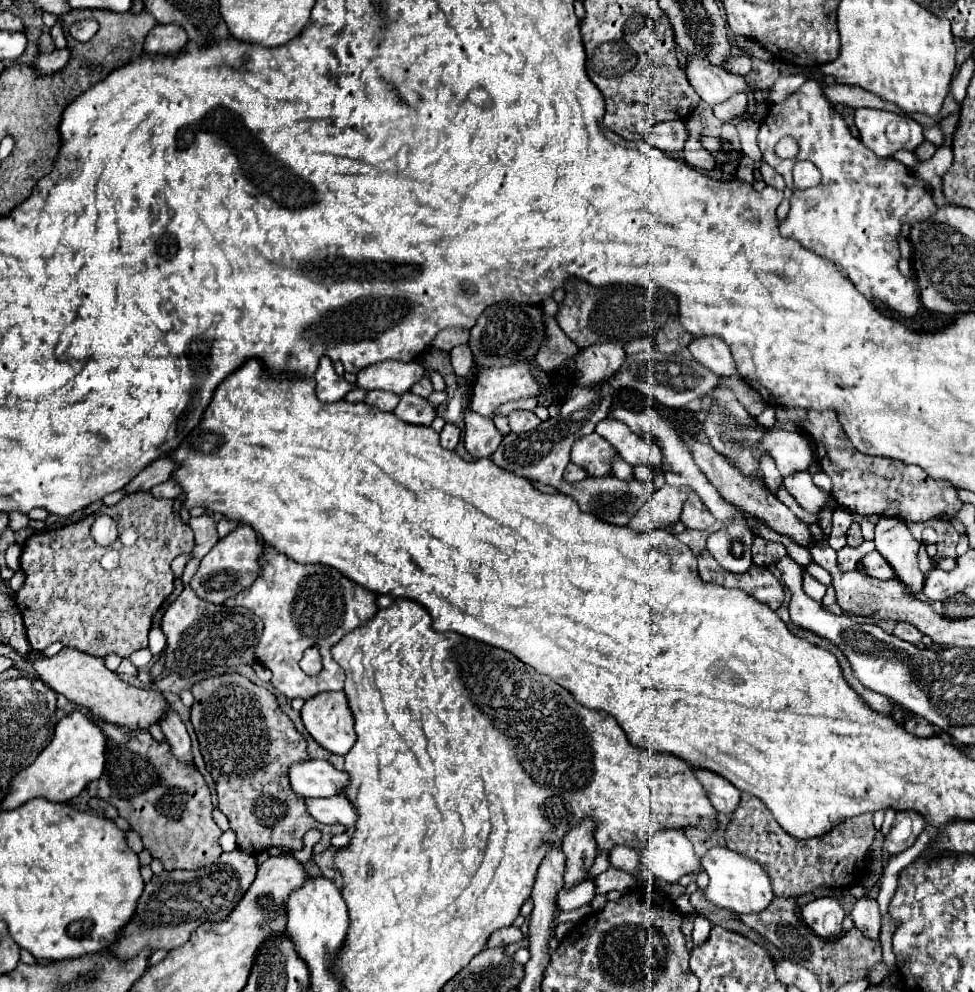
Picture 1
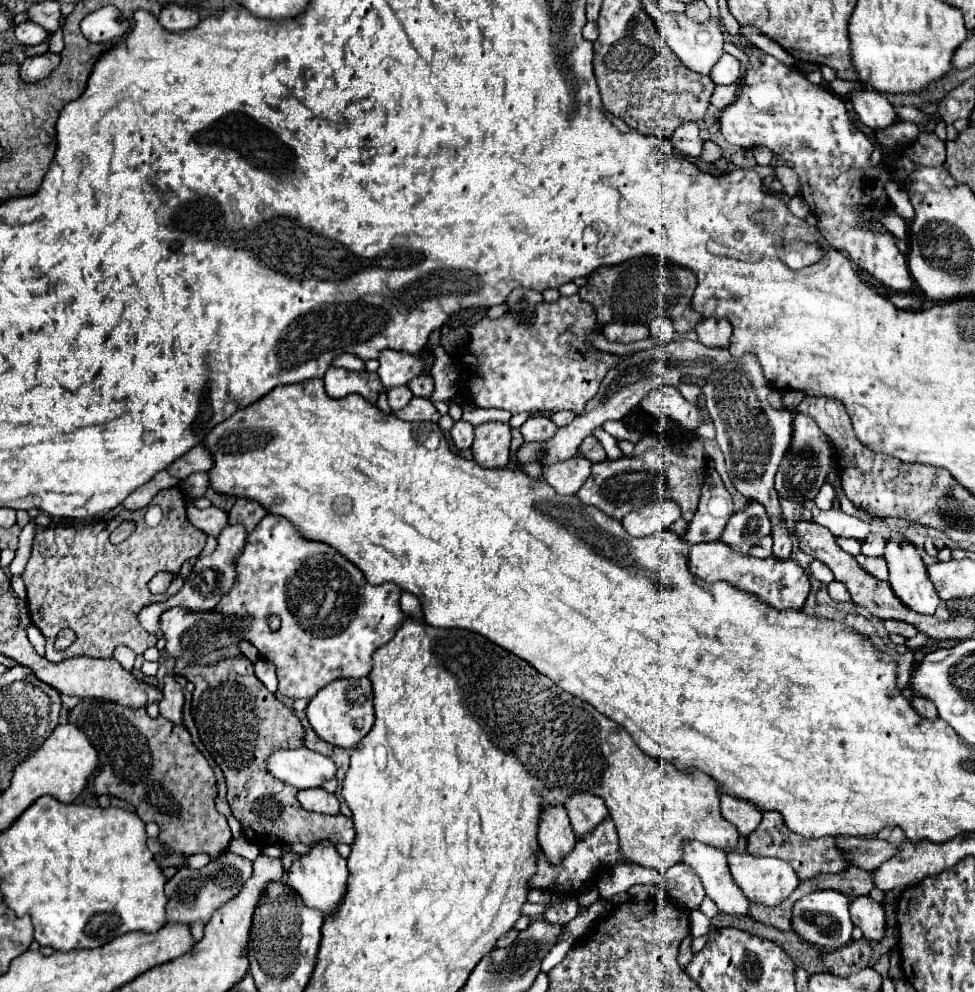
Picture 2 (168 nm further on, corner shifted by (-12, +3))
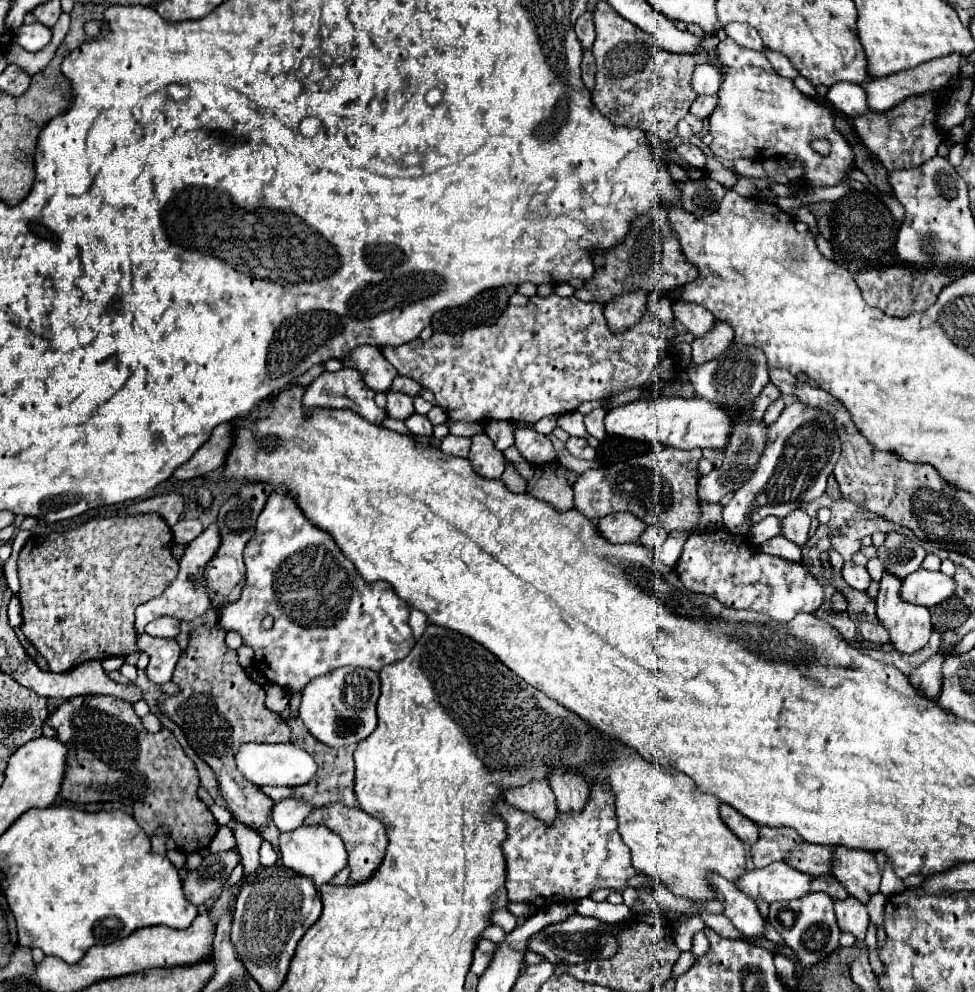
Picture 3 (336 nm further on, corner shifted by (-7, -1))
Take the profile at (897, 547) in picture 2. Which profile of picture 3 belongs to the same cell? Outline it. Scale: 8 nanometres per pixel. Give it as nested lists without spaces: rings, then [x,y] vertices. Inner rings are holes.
[[[885,572],[883,580],[881,580],[877,602],[875,602],[877,604],[877,618],[879,618],[881,626],[889,632],[889,638],[891,638],[889,642],[893,644],[893,648],[901,654],[913,654],[929,642],[933,631],[931,614],[925,606],[915,606],[915,604],[903,602],[899,598],[899,588],[901,588],[901,580]]]

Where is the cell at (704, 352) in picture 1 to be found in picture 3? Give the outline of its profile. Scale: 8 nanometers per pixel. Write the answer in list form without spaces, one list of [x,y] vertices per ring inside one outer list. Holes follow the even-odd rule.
[[[673,302],[673,316],[675,320],[679,320],[695,338],[707,334],[713,324],[715,324],[715,318],[713,314],[709,314],[709,310],[705,310],[703,306],[697,306],[697,304],[689,304],[689,302]]]

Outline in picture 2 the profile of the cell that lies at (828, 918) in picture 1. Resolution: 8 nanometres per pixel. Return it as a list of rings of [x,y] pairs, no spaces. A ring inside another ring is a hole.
[[[838,890],[812,892],[794,904],[792,926],[802,940],[816,944],[822,950],[842,948],[852,940],[852,928],[854,928],[854,924],[850,922],[850,898]]]

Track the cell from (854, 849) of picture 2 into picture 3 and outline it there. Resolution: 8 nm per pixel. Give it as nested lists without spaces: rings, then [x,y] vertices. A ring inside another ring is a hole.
[[[801,844],[797,850],[791,850],[789,858],[785,862],[801,872],[821,876],[829,874],[831,870],[831,858],[833,858],[835,848],[833,846],[817,846],[817,844]]]

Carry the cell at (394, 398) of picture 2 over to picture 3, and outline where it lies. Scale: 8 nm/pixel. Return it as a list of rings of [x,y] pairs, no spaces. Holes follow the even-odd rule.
[[[389,390],[387,392],[387,406],[385,406],[389,418],[397,418],[397,420],[405,420],[409,418],[415,408],[413,408],[413,398],[407,396],[407,394],[401,394],[401,392],[393,392]]]

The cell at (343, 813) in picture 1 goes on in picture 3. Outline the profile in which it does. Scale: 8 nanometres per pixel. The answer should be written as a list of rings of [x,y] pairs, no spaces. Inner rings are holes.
[[[281,800],[273,806],[271,810],[271,822],[281,830],[281,832],[289,832],[297,826],[301,826],[301,822],[309,816],[311,812],[311,804],[303,802],[303,800]]]

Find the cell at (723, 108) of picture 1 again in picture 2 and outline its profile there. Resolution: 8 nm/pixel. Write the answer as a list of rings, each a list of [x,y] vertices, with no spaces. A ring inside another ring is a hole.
[[[734,82],[734,84],[730,84],[730,86],[716,86],[710,102],[712,102],[716,108],[724,110],[730,102],[734,102],[734,98],[738,96],[738,90],[740,90],[740,82]]]

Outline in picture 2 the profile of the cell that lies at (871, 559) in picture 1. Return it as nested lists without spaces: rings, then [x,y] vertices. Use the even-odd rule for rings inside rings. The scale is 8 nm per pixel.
[[[858,554],[856,556],[856,560],[858,560],[858,564],[866,570],[866,572],[870,572],[874,578],[878,578],[878,580],[888,580],[888,566],[886,566],[886,562],[884,562],[884,556],[864,556],[864,554]]]

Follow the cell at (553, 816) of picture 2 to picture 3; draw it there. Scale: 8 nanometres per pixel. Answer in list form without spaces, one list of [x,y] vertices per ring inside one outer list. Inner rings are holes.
[[[545,780],[545,782],[527,782],[525,786],[505,790],[505,800],[511,806],[521,808],[521,810],[525,810],[525,812],[533,814],[535,818],[541,818],[549,824],[557,816],[555,796],[549,788],[549,780]]]

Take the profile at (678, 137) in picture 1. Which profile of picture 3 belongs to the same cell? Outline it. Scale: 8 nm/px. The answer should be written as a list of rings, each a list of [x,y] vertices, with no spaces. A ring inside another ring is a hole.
[[[681,144],[681,146],[677,146],[677,154],[679,154],[691,168],[705,170],[707,158],[705,158],[705,154],[703,154],[697,146],[693,146],[693,144]]]

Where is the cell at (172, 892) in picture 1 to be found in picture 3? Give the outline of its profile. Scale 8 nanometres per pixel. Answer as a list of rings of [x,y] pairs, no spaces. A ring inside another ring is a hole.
[[[235,850],[209,854],[203,858],[203,864],[197,870],[191,870],[189,876],[183,880],[183,890],[189,902],[195,906],[207,902],[217,890],[221,890],[239,864],[239,854]]]

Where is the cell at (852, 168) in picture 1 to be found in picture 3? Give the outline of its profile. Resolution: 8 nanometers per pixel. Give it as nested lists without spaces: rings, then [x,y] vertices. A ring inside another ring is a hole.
[[[729,36],[719,42],[715,58],[721,66],[723,82],[717,92],[717,108],[709,116],[713,136],[711,152],[723,160],[737,158],[775,158],[795,152],[803,162],[803,180],[807,186],[837,186],[853,168],[853,150],[835,130],[833,114],[825,104],[801,94],[791,80],[779,76],[761,52],[739,46]],[[813,138],[825,138],[831,144],[829,156],[819,156],[809,144]]]

